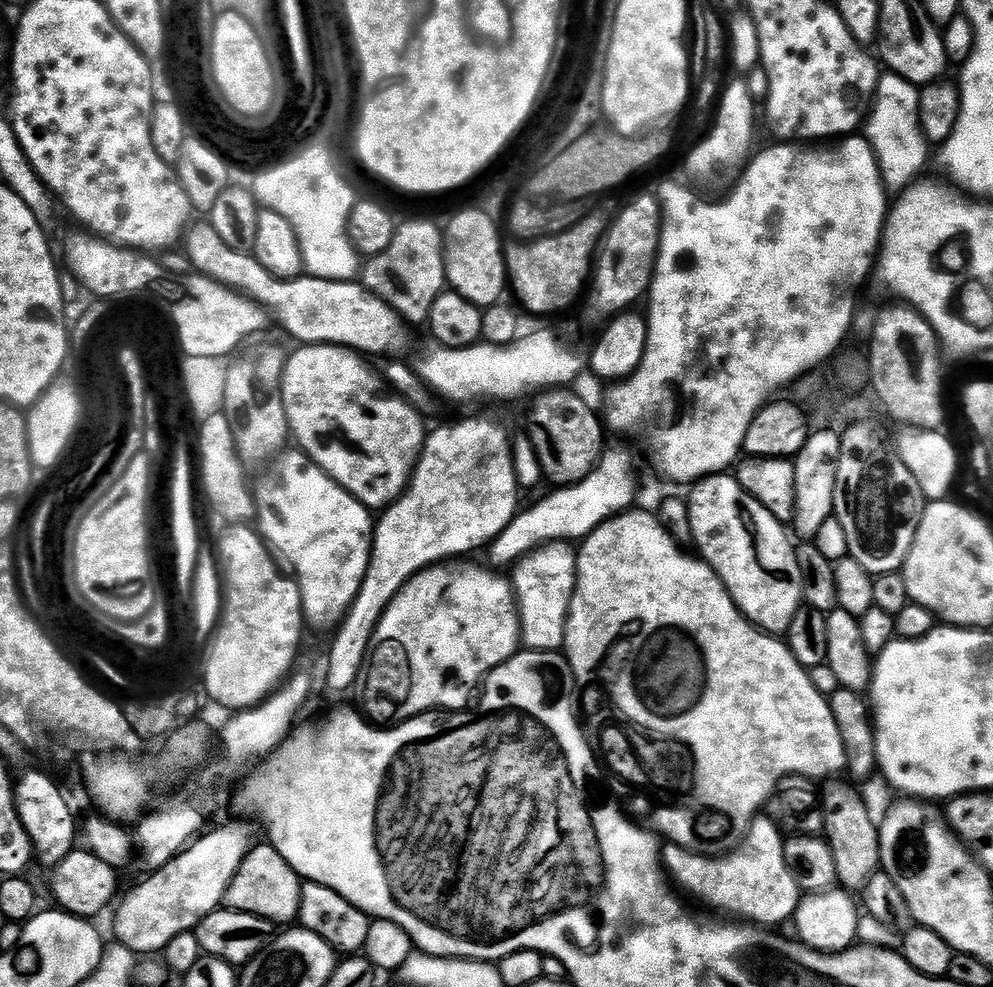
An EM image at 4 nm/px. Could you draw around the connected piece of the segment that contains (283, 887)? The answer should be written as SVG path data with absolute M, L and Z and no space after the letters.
M263 843L257 848L256 845L249 847L238 874L234 874L230 882L226 904L236 912L261 916L277 926L288 926L300 915L302 881L286 862L286 858L282 858L282 854L278 854L278 850L271 843Z

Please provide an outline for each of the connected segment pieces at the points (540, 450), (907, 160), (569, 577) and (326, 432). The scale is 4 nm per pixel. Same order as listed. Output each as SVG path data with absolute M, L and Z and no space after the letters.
M544 390L535 397L532 413L528 416L526 436L536 452L541 473L553 480L556 486L571 486L584 480L600 463L605 451L605 425L601 417L592 413L592 408L572 390Z
M881 75L876 87L876 95L866 117L867 128L866 139L868 145L874 150L876 163L880 165L885 185L889 189L896 188L895 190L907 188L909 184L913 183L923 173L920 171L923 170L924 163L928 160L928 148L930 148L930 141L925 138L924 131L920 125L920 88L898 75Z
M554 540L540 544L514 565L516 573L510 583L520 610L520 638L525 649L534 652L560 652L568 625L568 611L576 592L576 558L578 552L571 543Z
M309 344L297 347L297 352L293 356L287 357L284 366L284 378L280 385L280 393L284 396L284 412L288 416L288 427L291 435L301 444L303 451L323 470L326 475L332 476L340 483L340 487L362 501L370 510L383 510L389 504L396 503L404 495L404 489L408 486L408 481L412 478L412 473L416 471L416 461L420 459L421 452L424 451L424 441L426 439L426 427L420 419L421 413L413 408L403 396L397 394L390 387L387 379L380 376L367 364L363 355L357 354L351 348L342 348L335 344Z

